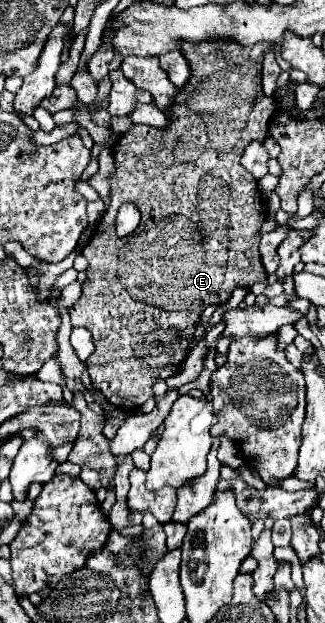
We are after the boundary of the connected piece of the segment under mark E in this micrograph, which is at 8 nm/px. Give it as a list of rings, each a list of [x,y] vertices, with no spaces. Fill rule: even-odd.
[[[208,40],[206,44],[186,44],[186,48],[182,48],[182,54],[186,56],[186,60],[190,60],[190,68],[192,68],[192,80],[180,88],[178,96],[176,96],[176,102],[174,102],[174,108],[172,108],[172,114],[168,114],[170,118],[170,128],[168,130],[158,130],[158,128],[152,128],[152,126],[140,126],[140,124],[134,124],[126,134],[118,136],[118,142],[112,146],[112,154],[114,154],[114,176],[110,180],[110,208],[108,208],[108,214],[104,214],[104,218],[100,220],[100,224],[96,226],[94,230],[94,236],[90,238],[90,242],[84,246],[82,254],[84,258],[90,262],[88,264],[88,278],[82,286],[82,296],[80,300],[70,308],[70,318],[72,318],[72,326],[84,326],[86,330],[90,330],[94,342],[96,342],[96,352],[88,358],[88,372],[90,372],[90,378],[94,382],[94,386],[106,396],[106,400],[116,406],[116,408],[122,408],[122,410],[128,410],[128,412],[134,412],[138,410],[148,398],[154,398],[154,392],[152,392],[152,386],[156,380],[166,380],[170,376],[176,376],[180,370],[182,370],[182,364],[186,360],[186,354],[188,354],[188,342],[194,338],[194,330],[200,322],[200,316],[208,306],[218,306],[222,302],[226,302],[230,296],[232,296],[232,290],[236,286],[246,286],[250,288],[254,282],[262,282],[266,280],[266,270],[262,266],[262,260],[260,260],[260,250],[258,250],[258,242],[260,242],[260,228],[266,220],[266,208],[264,208],[264,200],[262,200],[262,194],[258,192],[258,184],[254,180],[254,176],[250,176],[250,172],[246,172],[242,166],[240,166],[240,158],[242,158],[242,152],[246,148],[246,144],[250,144],[250,140],[264,140],[266,134],[268,134],[268,124],[270,120],[274,118],[274,114],[278,112],[278,106],[274,102],[274,98],[266,98],[264,92],[262,92],[262,78],[260,78],[260,72],[262,72],[262,54],[266,52],[266,44],[254,44],[250,48],[240,48],[240,44],[222,44],[222,40]],[[124,202],[134,202],[140,212],[142,212],[142,222],[140,226],[120,238],[114,230],[114,218],[116,218],[116,212],[120,208],[120,204]]]

